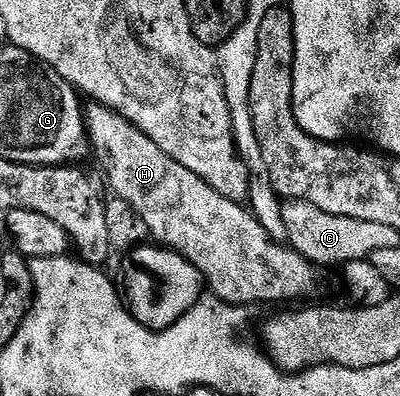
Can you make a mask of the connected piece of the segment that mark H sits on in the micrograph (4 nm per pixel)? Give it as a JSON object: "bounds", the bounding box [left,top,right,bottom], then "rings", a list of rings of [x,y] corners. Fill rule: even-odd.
{"bounds":[83,104,322,308],"rings":[[[96,104],[86,105],[83,111],[89,145],[109,177],[112,193],[127,200],[127,204],[139,212],[143,224],[147,224],[149,229],[149,238],[154,243],[181,254],[194,266],[212,297],[229,302],[232,306],[249,308],[252,302],[293,302],[296,298],[313,298],[320,292],[322,271],[319,267],[288,245],[269,237],[252,210],[240,202],[219,196],[219,192],[195,176],[195,172],[183,168],[183,164],[164,154],[155,140],[139,132],[139,128],[135,128],[121,114]]]}

